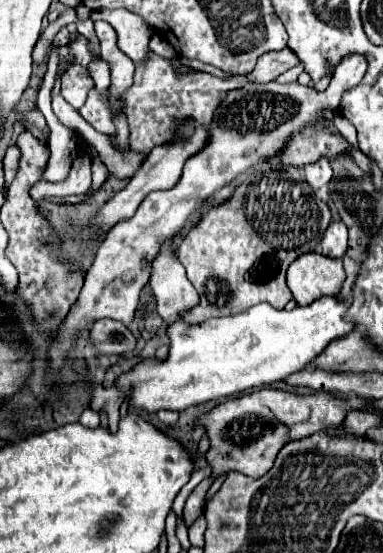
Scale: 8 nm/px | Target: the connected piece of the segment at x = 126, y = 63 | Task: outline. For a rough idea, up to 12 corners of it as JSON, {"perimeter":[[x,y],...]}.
{"perimeter":[[95,21],[101,59],[111,65],[111,97],[133,83],[133,61],[109,23]]}

